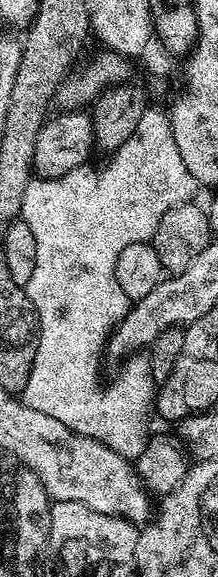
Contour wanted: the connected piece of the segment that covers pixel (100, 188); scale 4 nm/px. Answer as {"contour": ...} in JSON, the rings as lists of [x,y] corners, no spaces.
{"contour":[[[147,109],[136,124],[136,133],[109,156],[110,164],[102,171],[98,183],[90,179],[78,179],[77,174],[55,179],[31,178],[24,189],[21,219],[32,229],[36,237],[36,269],[32,281],[25,285],[26,295],[38,313],[38,348],[26,388],[21,398],[32,409],[64,421],[68,429],[84,433],[116,449],[128,460],[137,460],[152,434],[150,414],[156,411],[156,383],[150,363],[142,357],[130,357],[121,364],[122,372],[103,389],[98,384],[98,354],[103,354],[107,338],[118,322],[130,312],[132,300],[120,289],[114,276],[116,257],[120,249],[128,249],[133,243],[149,243],[160,225],[160,217],[181,203],[195,198],[196,184],[192,173],[176,149],[176,137],[172,133],[169,114],[165,110]]]}

